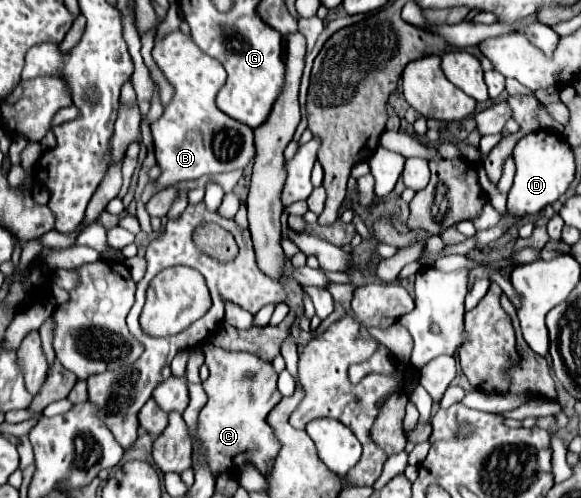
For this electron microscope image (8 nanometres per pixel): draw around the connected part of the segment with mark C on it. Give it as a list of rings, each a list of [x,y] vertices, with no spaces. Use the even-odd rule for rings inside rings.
[[[214,344],[206,346],[204,356],[206,356],[206,366],[210,368],[208,380],[202,382],[202,386],[204,386],[206,394],[208,394],[208,402],[200,412],[196,438],[204,446],[204,454],[206,454],[206,461],[210,466],[211,472],[214,472],[214,476],[216,476],[216,474],[220,474],[224,470],[234,470],[234,468],[242,466],[244,462],[250,462],[264,474],[268,470],[268,464],[272,462],[272,458],[280,450],[280,442],[276,440],[272,428],[266,422],[268,412],[282,398],[278,388],[276,388],[278,376],[274,372],[272,364],[264,362],[264,360],[260,360],[254,354],[248,354],[248,352],[226,352],[222,348],[216,348]]]

